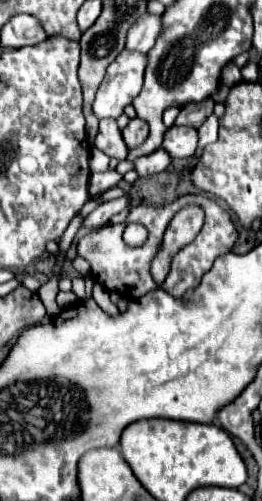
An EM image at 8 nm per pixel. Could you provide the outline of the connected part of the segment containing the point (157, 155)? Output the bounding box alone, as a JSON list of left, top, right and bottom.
[135,148,171,176]

